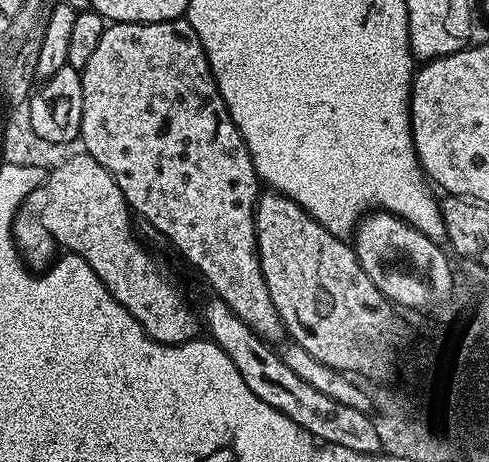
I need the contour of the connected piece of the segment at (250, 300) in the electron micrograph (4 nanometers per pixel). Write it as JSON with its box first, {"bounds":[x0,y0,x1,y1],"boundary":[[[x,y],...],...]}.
{"bounds":[79,18,286,342],"boundary":[[[187,18],[179,20],[163,20],[153,24],[126,24],[123,22],[112,22],[105,27],[101,41],[98,42],[94,55],[90,57],[90,62],[80,72],[80,81],[82,82],[82,126],[80,127],[79,143],[84,143],[83,151],[98,162],[118,182],[118,190],[126,198],[129,209],[137,217],[141,216],[144,220],[149,220],[162,235],[168,236],[168,240],[204,275],[204,280],[213,288],[215,299],[226,302],[246,326],[261,340],[269,342],[283,341],[286,333],[284,323],[280,321],[278,310],[270,298],[270,290],[266,290],[266,278],[262,278],[262,266],[260,265],[260,255],[256,252],[256,227],[254,218],[256,217],[256,202],[258,191],[258,177],[254,170],[254,162],[250,158],[250,150],[238,130],[238,126],[230,118],[226,102],[216,85],[214,74],[208,65],[208,59],[204,53],[202,42],[190,26]]]}

